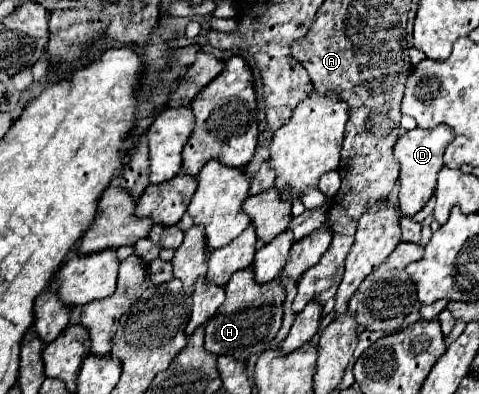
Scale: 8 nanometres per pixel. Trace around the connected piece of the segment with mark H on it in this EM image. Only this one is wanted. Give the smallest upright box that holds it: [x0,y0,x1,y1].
[205,266,285,360]

